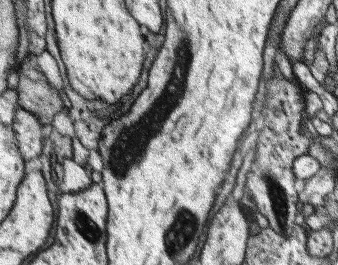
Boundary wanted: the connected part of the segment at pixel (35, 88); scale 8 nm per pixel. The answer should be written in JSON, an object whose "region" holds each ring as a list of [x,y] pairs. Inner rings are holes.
{"region":[[[50,82],[21,83],[21,93],[25,109],[38,115],[44,124],[55,123],[55,117],[67,107],[61,90]]]}

